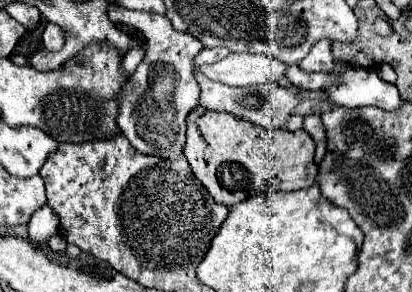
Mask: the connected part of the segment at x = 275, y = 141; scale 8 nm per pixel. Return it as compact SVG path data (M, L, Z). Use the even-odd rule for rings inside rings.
M200 106L190 112L186 122L188 140L184 156L194 176L218 204L234 206L250 196L278 190L302 190L316 182L318 166L314 162L314 140L304 130L266 130L232 114L210 112Z

